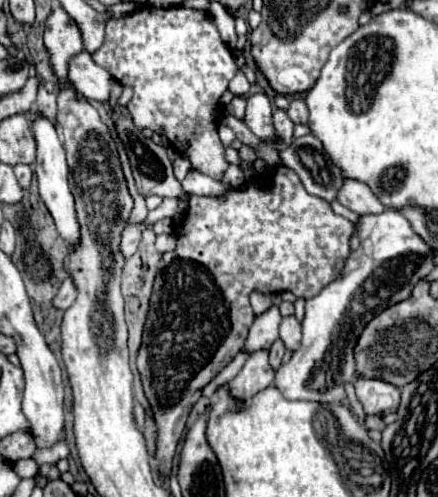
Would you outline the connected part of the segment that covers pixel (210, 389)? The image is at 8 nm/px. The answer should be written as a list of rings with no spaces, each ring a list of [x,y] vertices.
[[[247,350],[239,352],[239,354],[237,354],[237,356],[235,356],[235,358],[233,358],[233,360],[231,360],[231,362],[229,362],[229,364],[227,364],[219,374],[217,374],[217,376],[215,376],[215,380],[213,380],[213,382],[209,382],[209,384],[207,384],[207,388],[203,388],[203,396],[207,396],[207,398],[209,398],[209,396],[211,396],[211,394],[221,386],[221,384],[231,382],[231,380],[239,374],[239,370],[243,368],[243,364],[245,364],[245,360],[247,360],[247,358],[249,358],[249,352],[247,352]]]

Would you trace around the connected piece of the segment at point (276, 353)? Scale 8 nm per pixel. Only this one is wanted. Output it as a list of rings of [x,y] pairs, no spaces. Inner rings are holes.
[[[277,340],[277,342],[271,346],[271,350],[269,350],[269,362],[271,362],[273,370],[277,370],[277,368],[279,368],[279,364],[281,364],[281,358],[283,358],[283,352],[285,352],[283,340]]]

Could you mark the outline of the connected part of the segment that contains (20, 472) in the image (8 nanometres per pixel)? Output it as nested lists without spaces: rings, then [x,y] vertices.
[[[19,460],[15,462],[15,472],[19,478],[33,478],[37,474],[35,460]]]

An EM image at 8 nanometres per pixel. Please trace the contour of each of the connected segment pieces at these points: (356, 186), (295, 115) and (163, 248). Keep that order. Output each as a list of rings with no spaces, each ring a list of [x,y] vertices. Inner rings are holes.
[[[345,180],[345,186],[339,190],[337,200],[361,216],[363,214],[381,214],[387,210],[379,202],[379,198],[373,194],[373,190],[365,182],[357,182],[357,180]]]
[[[291,100],[287,114],[295,124],[307,124],[309,122],[309,110],[307,110],[303,100]]]
[[[161,234],[161,236],[157,236],[157,250],[159,250],[161,254],[165,254],[165,252],[173,252],[175,246],[177,246],[177,238],[175,238],[175,234]]]

